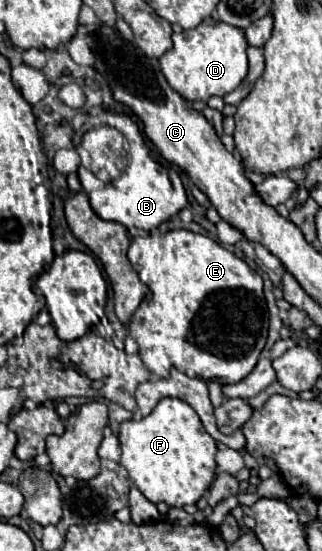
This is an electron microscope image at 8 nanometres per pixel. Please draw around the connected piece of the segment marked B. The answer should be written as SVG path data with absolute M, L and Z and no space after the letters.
M103 111L99 117L89 117L89 121L83 127L87 131L87 129L93 129L97 125L111 125L111 127L115 127L117 131L121 131L125 135L125 139L131 145L131 159L129 159L127 171L123 175L119 175L117 179L109 181L109 183L97 181L85 167L79 169L79 177L81 177L83 189L87 191L87 195L91 199L93 211L101 219L117 221L117 223L125 225L127 229L135 227L135 229L149 231L149 229L159 227L161 223L169 221L173 215L177 215L181 209L187 207L187 195L175 195L175 189L173 189L171 179L167 175L167 169L151 157L149 147L143 141L143 135L141 135L139 127L137 127L137 123L129 115Z

